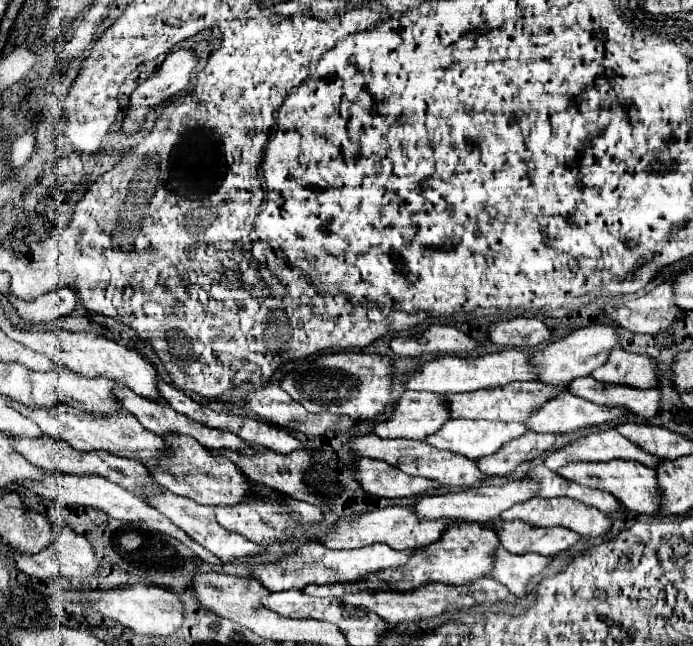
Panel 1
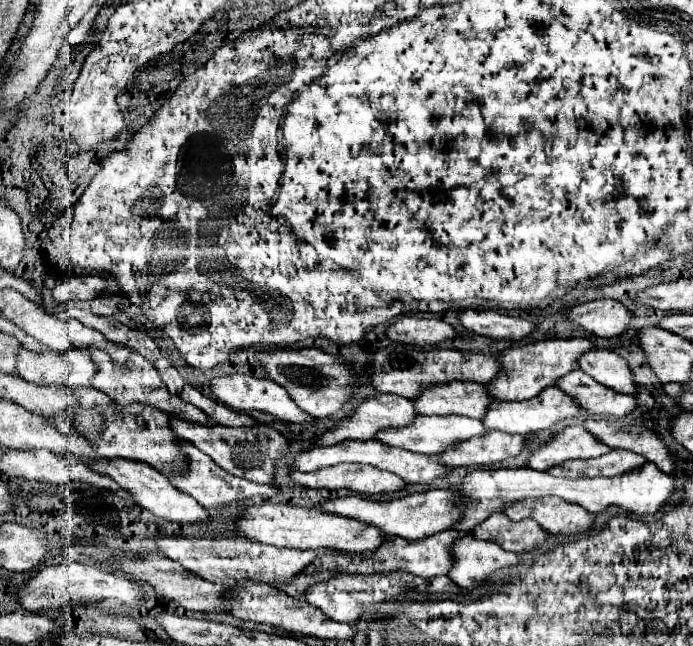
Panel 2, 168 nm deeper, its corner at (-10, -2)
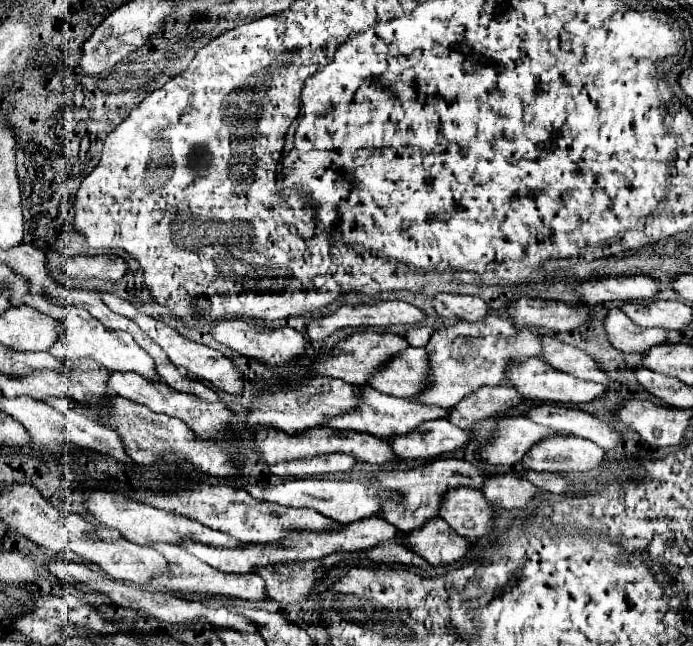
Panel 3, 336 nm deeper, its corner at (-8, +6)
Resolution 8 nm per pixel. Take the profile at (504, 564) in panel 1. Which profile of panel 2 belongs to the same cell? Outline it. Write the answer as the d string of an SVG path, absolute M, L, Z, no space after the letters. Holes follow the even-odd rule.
M460 538L452 546L454 566L448 572L452 582L458 586L472 590L484 586L490 580L490 574L502 568L512 568L520 564L518 554L502 550L502 546L478 538Z

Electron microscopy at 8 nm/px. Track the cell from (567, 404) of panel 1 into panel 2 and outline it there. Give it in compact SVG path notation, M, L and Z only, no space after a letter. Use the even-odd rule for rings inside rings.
M550 386L530 400L496 402L492 406L492 410L486 414L486 418L482 420L482 424L488 430L502 430L508 434L536 434L540 430L548 430L550 426L554 426L562 420L578 418L582 414L586 414L586 410L582 410L582 406L578 406L578 402L574 402L574 398L570 398L564 390L558 390L558 386Z

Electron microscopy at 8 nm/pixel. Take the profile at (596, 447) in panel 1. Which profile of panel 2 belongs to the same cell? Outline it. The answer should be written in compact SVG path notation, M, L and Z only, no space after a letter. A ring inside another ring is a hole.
M570 426L570 428L566 428L562 434L558 434L548 446L544 446L542 450L536 450L536 452L532 454L532 458L530 458L530 466L536 468L536 470L550 470L552 466L558 466L558 464L562 464L562 462L566 462L566 460L598 458L598 456L602 456L602 454L608 454L610 450L614 450L614 448L610 448L610 446L606 446L606 444L602 444L602 442L596 442L596 438L594 438L586 428L582 428L582 426Z

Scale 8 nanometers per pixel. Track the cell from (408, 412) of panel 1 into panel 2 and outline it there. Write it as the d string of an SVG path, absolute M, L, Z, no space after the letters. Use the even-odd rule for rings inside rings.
M376 394L376 396L368 398L364 404L360 404L354 416L336 422L336 426L332 430L328 430L324 434L316 434L312 440L316 446L336 444L342 440L374 440L374 434L378 434L378 430L386 430L390 426L406 426L406 422L414 422L416 416L418 416L418 412L414 408L414 400L394 396L394 394Z

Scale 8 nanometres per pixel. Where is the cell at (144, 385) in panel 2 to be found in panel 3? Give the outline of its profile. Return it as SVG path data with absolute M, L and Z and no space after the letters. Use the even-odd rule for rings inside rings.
M26 294L24 302L36 310L40 310L42 314L52 316L54 320L60 322L60 338L56 340L56 344L52 344L52 350L48 350L52 356L72 362L78 358L92 358L96 362L100 362L106 370L132 370L142 374L148 380L158 380L156 370L154 370L154 360L140 348L136 346L134 338L128 332L120 332L120 330L108 330L106 326L102 326L94 316L90 316L88 310L84 308L76 308L76 306L54 306L50 304L44 296L36 296L36 294Z

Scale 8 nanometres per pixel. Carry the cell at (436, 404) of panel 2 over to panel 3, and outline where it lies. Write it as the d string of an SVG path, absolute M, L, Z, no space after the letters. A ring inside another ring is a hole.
M424 348L404 350L404 354L396 354L380 374L372 374L368 384L384 394L392 394L398 398L410 398L422 390L428 376L428 356Z

